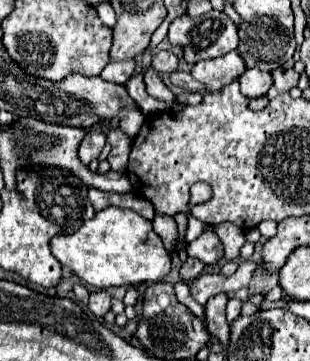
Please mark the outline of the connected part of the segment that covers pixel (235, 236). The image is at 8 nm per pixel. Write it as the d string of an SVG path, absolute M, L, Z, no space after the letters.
M222 222L218 226L214 226L214 232L218 234L218 238L224 244L224 260L234 260L240 256L240 248L246 242L244 230L234 226L232 222Z

